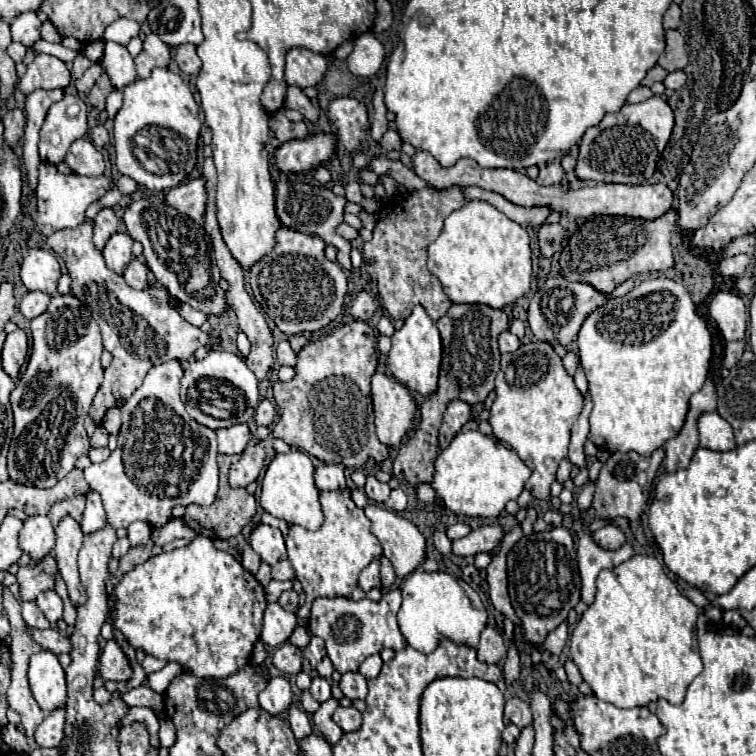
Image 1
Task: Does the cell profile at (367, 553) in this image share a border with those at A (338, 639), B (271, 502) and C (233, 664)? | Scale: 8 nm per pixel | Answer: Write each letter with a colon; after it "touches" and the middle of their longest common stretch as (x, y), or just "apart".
A: touches (331, 597)
B: touches (323, 518)
C: apart

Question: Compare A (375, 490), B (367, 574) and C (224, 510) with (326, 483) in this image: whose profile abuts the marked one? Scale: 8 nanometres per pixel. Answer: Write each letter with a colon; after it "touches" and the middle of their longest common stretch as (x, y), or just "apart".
A: apart
B: apart
C: apart

